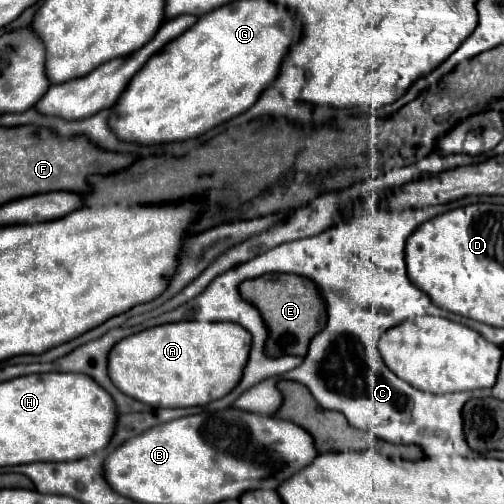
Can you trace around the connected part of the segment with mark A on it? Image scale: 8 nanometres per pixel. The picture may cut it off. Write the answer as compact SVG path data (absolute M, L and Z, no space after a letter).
M178 321L118 341L108 355L108 373L122 393L150 407L206 407L238 385L248 355L250 333L238 323Z

